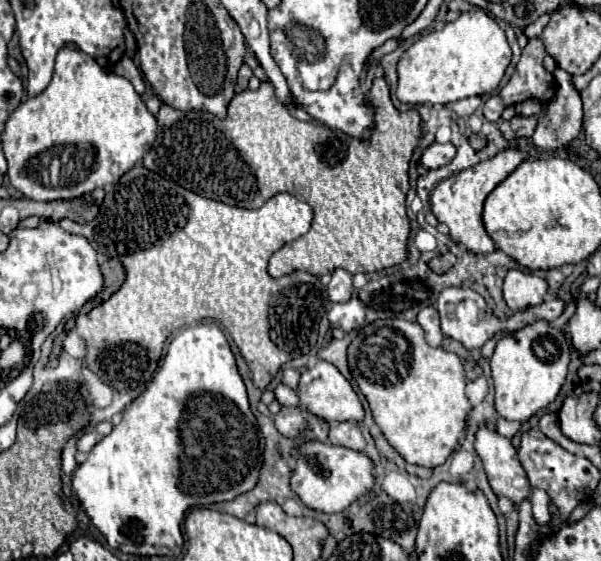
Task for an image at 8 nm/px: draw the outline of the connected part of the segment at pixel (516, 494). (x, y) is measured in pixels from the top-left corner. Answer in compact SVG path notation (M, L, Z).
M479 428L475 450L483 460L489 484L497 496L509 498L515 506L531 496L531 484L525 468L517 460L517 450L501 434L489 428Z

